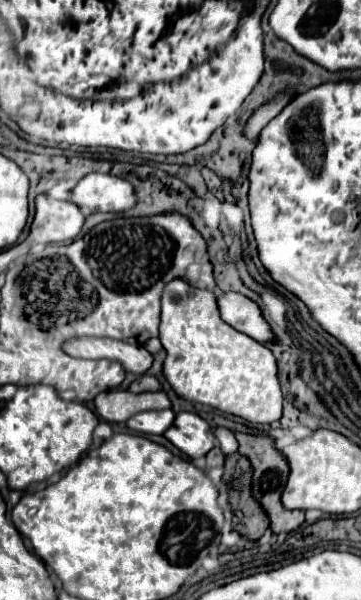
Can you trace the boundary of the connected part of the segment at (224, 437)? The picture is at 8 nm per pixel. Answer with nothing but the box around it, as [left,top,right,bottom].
[215,427,237,455]

